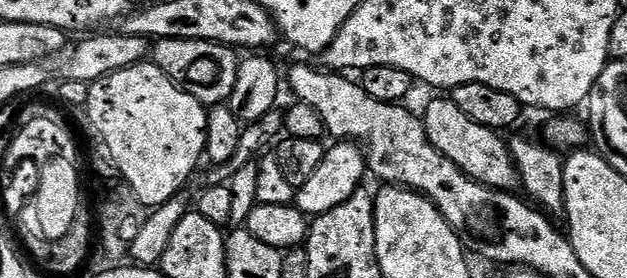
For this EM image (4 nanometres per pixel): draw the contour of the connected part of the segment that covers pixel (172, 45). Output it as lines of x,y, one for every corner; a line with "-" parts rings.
159,38
152,46
152,61
176,85
187,90
192,96
196,96
196,100
200,100
207,108
229,103
232,92
236,88
239,55
231,47
221,46
218,42

